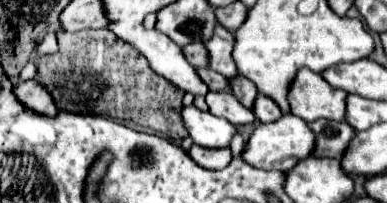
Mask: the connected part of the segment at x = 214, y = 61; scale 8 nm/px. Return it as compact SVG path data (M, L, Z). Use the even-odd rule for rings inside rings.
M217 26L211 42L205 44L209 50L209 68L217 70L225 78L239 76L239 70L237 70L233 56L231 56L233 44L235 44L235 36L229 30L225 30L223 26Z

